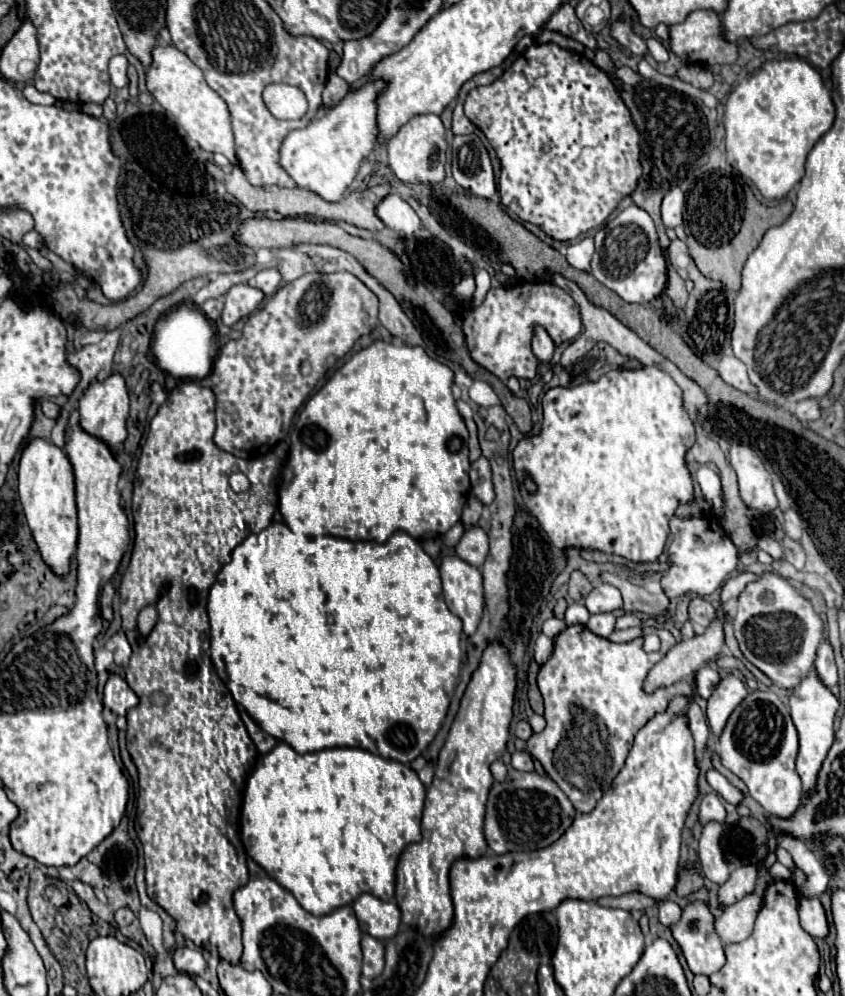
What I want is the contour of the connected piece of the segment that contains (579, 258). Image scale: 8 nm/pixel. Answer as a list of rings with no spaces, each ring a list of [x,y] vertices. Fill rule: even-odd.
[[[587,236],[579,242],[573,242],[567,246],[565,250],[565,258],[571,266],[579,268],[579,270],[591,270],[591,258],[595,254],[595,244],[593,244],[593,238]]]

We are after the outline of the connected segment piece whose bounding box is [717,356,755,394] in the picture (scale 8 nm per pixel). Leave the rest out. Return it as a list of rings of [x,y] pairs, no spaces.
[[[723,356],[723,358],[719,360],[719,364],[717,364],[717,372],[719,372],[719,376],[721,376],[729,386],[733,386],[733,388],[737,388],[737,390],[741,390],[741,392],[749,392],[749,394],[755,392],[755,390],[753,390],[753,384],[751,384],[749,378],[747,378],[747,368],[745,368],[745,364],[743,364],[741,360],[737,360],[735,356]]]

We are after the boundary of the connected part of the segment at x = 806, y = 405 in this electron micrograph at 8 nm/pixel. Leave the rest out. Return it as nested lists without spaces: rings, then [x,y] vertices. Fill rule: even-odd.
[[[809,398],[809,400],[801,400],[797,404],[797,410],[795,410],[795,416],[799,418],[799,422],[811,422],[811,420],[817,420],[821,414],[819,410],[819,404],[817,400]]]

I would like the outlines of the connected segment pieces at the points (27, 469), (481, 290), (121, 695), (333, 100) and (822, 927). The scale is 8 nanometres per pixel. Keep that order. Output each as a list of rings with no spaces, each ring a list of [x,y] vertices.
[[[31,438],[25,444],[25,448],[21,450],[21,460],[19,460],[19,500],[23,504],[27,524],[41,550],[41,556],[45,558],[45,564],[49,564],[55,574],[65,574],[69,570],[69,562],[77,546],[77,506],[75,506],[73,468],[63,448],[43,438]]]
[[[484,269],[478,270],[475,273],[475,284],[476,288],[473,294],[473,300],[471,300],[471,306],[479,306],[491,288],[491,278],[489,273]]]
[[[111,674],[107,684],[105,684],[105,690],[103,690],[103,704],[117,716],[125,716],[133,706],[137,706],[137,696],[135,692],[127,686],[127,682],[117,676],[117,674]]]
[[[331,74],[327,80],[327,86],[323,90],[323,106],[325,108],[335,106],[339,100],[345,98],[347,92],[349,92],[349,84],[343,78],[339,78],[337,74]]]
[[[817,898],[813,900],[799,900],[799,918],[801,918],[801,926],[803,930],[819,940],[825,940],[829,936],[829,924],[827,924],[827,916],[825,910],[821,906],[821,902]]]

